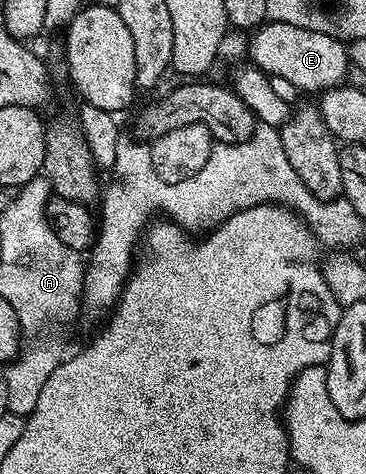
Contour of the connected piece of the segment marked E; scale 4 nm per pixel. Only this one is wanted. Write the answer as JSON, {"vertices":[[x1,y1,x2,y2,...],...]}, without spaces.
{"vertices":[[268,20,251,35,246,54,257,70,269,76,282,76,290,80,298,92,333,90,347,79,344,77,350,71,350,63,347,45,335,33,328,33,307,26]]}

